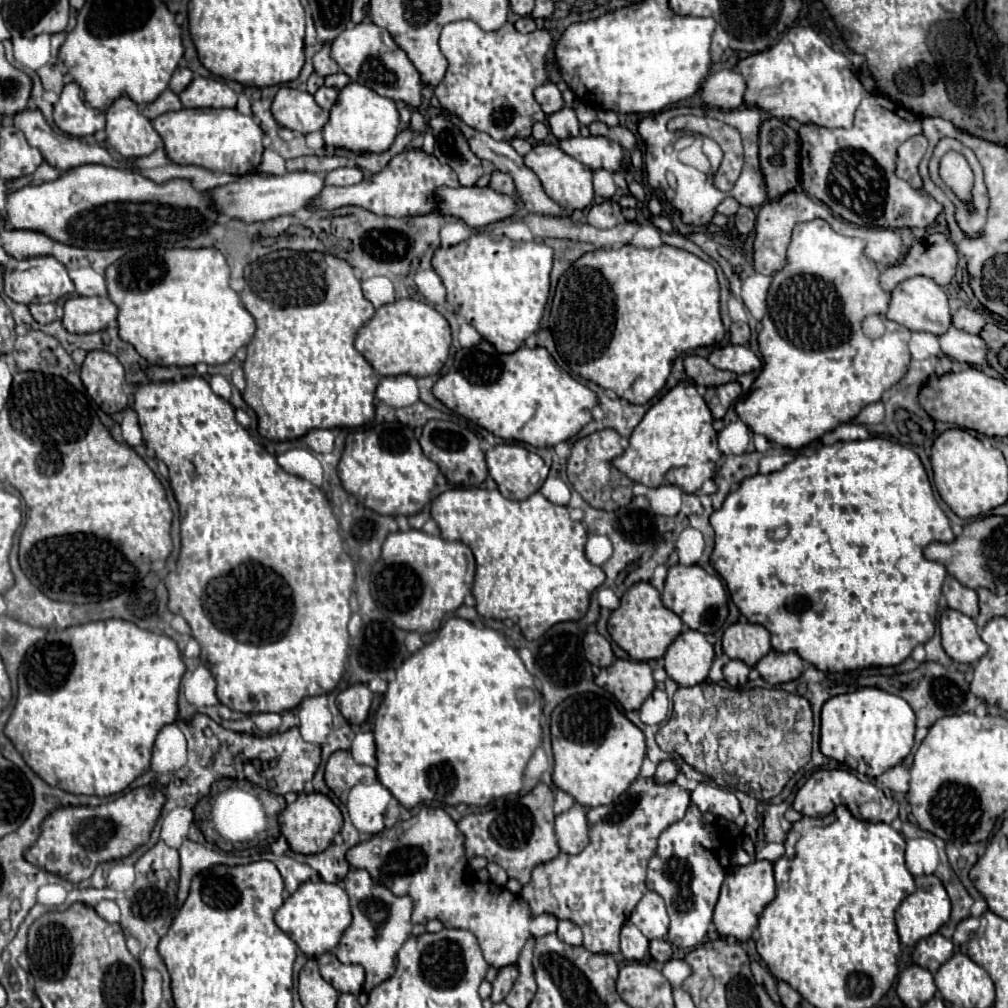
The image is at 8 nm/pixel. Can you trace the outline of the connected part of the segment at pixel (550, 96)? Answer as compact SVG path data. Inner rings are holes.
M546 83L546 85L538 87L538 91L534 91L534 95L546 115L552 115L564 107L562 93L558 91L558 87L554 83Z

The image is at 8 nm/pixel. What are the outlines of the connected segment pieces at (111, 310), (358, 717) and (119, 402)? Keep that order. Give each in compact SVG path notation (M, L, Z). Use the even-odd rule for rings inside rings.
M70 297L64 303L64 327L70 333L94 333L108 327L118 307L108 297Z
M364 683L350 685L336 697L336 705L340 713L346 717L346 721L360 725L368 717L372 705L372 691Z
M90 351L82 363L80 379L104 413L112 415L126 407L128 397L122 391L124 367L108 351Z

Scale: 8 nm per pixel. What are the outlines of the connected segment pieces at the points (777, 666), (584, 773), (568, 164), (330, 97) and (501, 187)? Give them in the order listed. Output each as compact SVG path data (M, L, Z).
M770 651L766 657L762 657L756 665L762 679L766 679L772 685L788 683L800 677L802 673L802 659L794 653L776 653Z
M582 693L564 699L552 711L550 731L554 751L552 781L584 807L612 803L640 773L646 755L644 733L618 711L612 697Z
M538 143L532 147L528 155L524 155L526 167L530 167L540 183L542 189L550 199L556 203L564 205L566 209L586 209L594 201L594 191L592 191L592 171L586 169L582 163L566 155L558 145L548 145L548 143Z
M320 87L320 89L316 91L314 99L316 99L316 103L318 103L322 109L328 111L328 109L334 105L334 101L338 99L338 91L332 89L332 87Z
M494 171L492 173L492 181L490 181L490 189L498 191L498 193L508 193L508 195L518 195L514 181L510 175L502 173L502 171Z

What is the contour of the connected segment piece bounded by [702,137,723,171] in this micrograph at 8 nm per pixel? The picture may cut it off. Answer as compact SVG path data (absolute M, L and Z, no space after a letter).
M704 137L703 152L710 159L712 169L716 171L723 159L723 152L719 145L712 139Z

